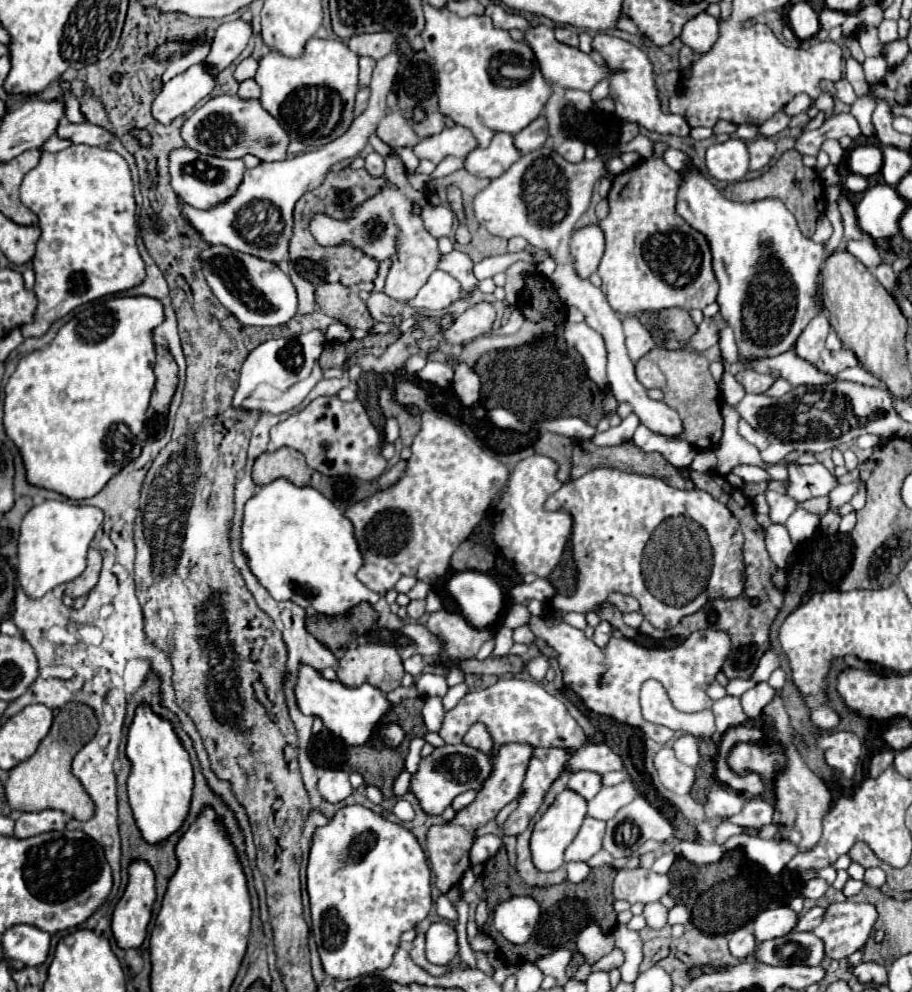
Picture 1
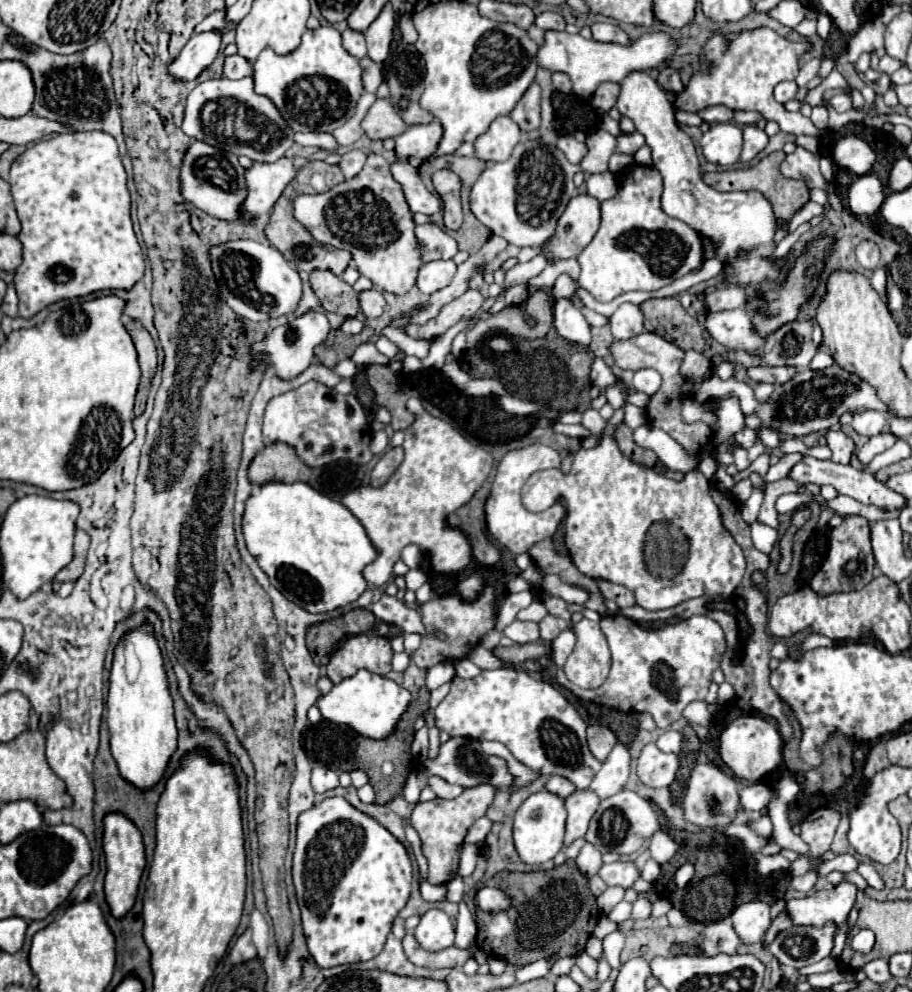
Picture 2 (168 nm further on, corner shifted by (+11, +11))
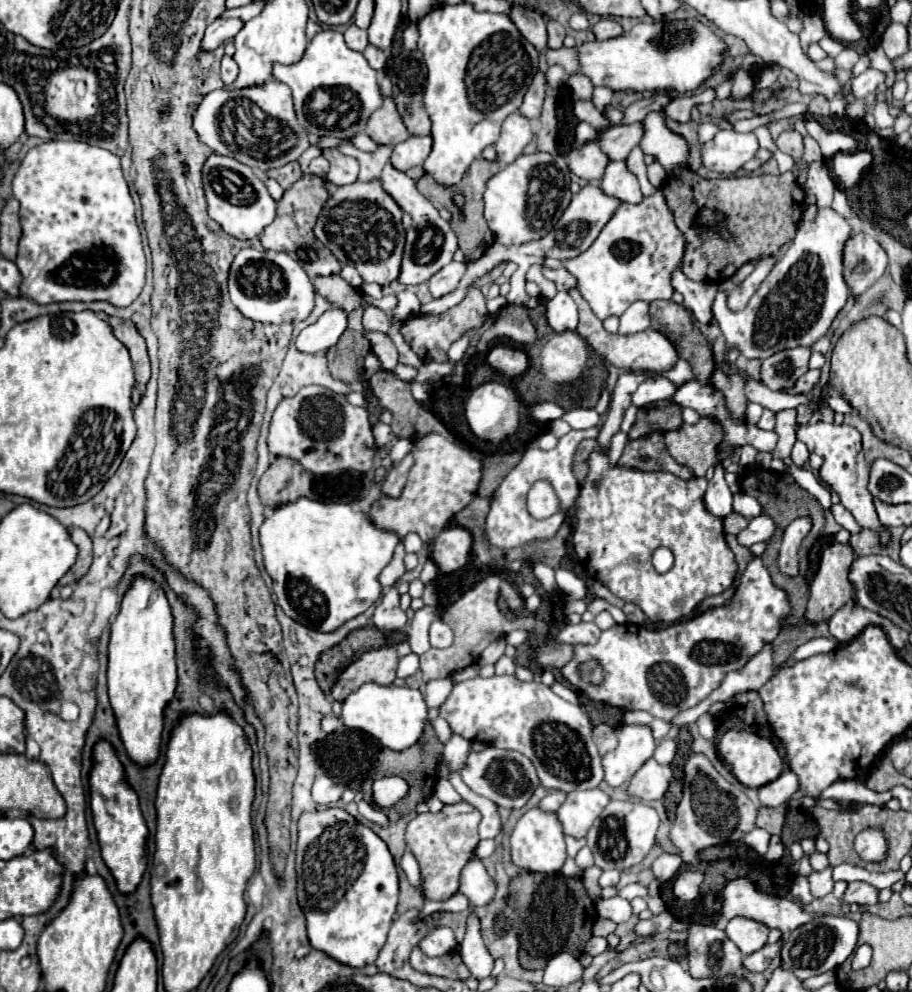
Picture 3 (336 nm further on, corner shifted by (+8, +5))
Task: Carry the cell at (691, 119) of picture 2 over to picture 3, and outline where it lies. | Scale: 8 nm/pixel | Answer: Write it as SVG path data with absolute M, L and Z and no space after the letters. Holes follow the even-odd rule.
M706 89L700 94L693 96L684 95L672 99L670 103L662 110L664 115L674 121L686 123L690 121L692 108L702 103L712 102L716 97L713 89Z

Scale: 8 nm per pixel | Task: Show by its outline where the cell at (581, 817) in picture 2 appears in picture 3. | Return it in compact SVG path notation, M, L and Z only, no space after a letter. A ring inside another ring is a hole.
M600 789L568 793L564 805L558 809L558 819L564 827L564 833L574 839L586 837L588 829L604 811L608 801L610 797Z

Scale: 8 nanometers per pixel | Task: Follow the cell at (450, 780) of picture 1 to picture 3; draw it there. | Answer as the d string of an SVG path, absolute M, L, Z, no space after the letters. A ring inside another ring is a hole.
M488 747L480 753L470 751L464 767L460 769L460 775L474 793L492 799L498 807L508 809L524 807L526 801L532 797L534 789L538 787L538 777L532 761L518 751L504 751L498 747Z

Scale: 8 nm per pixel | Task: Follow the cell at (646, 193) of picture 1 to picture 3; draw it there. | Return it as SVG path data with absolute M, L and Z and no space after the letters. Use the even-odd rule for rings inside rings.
M658 187L654 195L642 199L642 203L638 205L622 203L612 215L612 219L606 223L602 233L598 235L598 239L590 245L590 249L586 249L574 259L566 259L564 267L578 279L578 291L588 301L596 317L606 319L608 315L622 315L634 301L670 299L674 293L674 287L670 281L674 271L682 267L684 251L686 251L684 233L676 227L672 211L668 209L664 199L664 191L662 187Z

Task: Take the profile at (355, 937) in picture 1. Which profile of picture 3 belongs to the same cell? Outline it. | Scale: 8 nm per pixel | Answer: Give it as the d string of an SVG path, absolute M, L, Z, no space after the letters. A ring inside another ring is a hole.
M328 807L324 811L304 813L298 821L296 843L296 873L298 873L298 901L306 915L308 939L316 951L344 963L348 967L372 965L388 937L396 905L398 905L398 869L388 851L384 839L380 839L370 827L356 821L348 811L340 807Z

